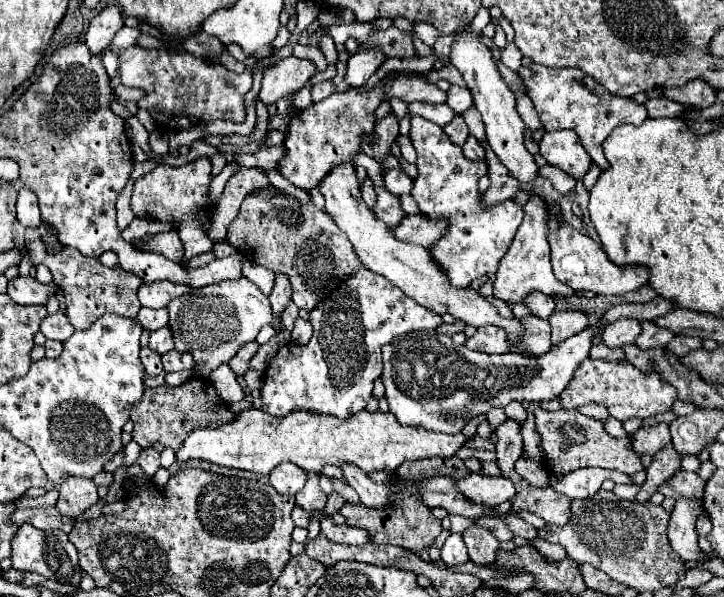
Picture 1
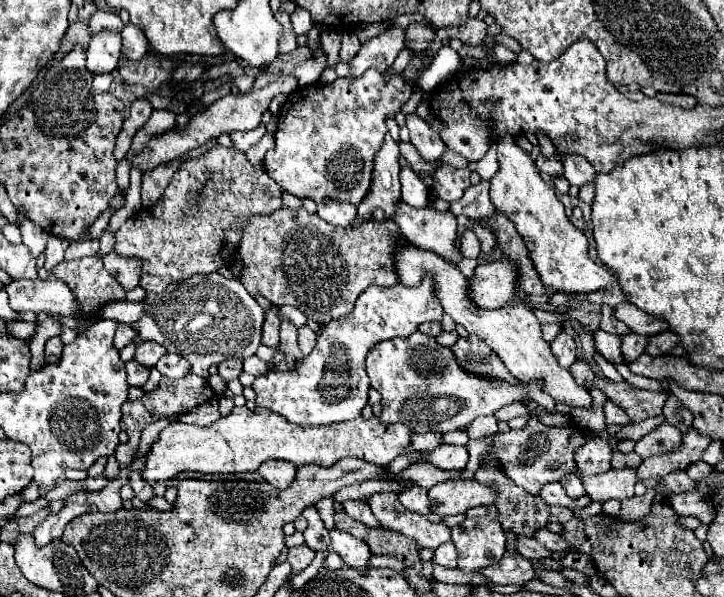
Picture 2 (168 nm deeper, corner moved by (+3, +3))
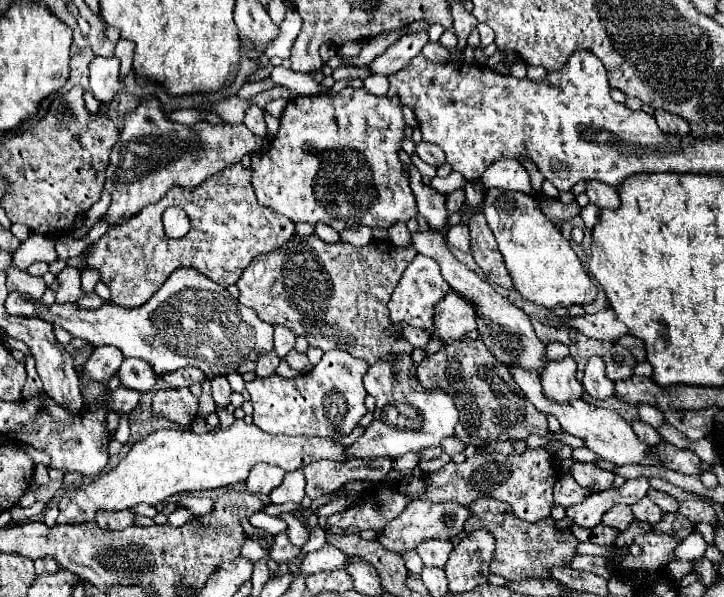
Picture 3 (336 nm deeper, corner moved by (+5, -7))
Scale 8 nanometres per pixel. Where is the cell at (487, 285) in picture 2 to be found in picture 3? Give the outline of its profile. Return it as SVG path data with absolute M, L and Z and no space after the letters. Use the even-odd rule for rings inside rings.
M448 292L436 306L436 328L432 328L444 342L462 338L466 332L476 330L476 306L460 296L458 292Z

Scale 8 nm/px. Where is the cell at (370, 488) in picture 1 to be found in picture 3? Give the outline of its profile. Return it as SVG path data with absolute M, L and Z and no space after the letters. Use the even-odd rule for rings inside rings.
M430 538L430 540L424 540L422 544L418 544L416 550L418 550L424 566L438 566L438 568L442 568L446 564L452 548L454 546L452 546L450 540L440 540L440 538L434 540L434 538Z

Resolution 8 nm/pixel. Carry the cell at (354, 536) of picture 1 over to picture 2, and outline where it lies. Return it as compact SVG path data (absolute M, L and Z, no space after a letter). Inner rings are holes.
M330 530L330 538L332 538L332 550L344 560L344 564L354 570L360 570L360 574L366 574L372 556L366 542L354 538L352 534L344 534L342 530Z

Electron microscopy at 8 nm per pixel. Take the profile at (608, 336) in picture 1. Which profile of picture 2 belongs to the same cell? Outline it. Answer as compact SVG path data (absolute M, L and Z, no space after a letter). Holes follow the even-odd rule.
M604 330L594 332L594 342L598 352L608 360L608 362L622 362L622 350L620 350L620 334L608 334Z

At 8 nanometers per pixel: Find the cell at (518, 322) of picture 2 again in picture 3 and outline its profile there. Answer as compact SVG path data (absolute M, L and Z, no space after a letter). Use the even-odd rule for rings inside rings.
M510 364L508 366L514 382L522 388L524 396L544 414L552 414L558 418L560 426L564 432L572 434L572 436L578 436L578 438L584 438L586 440L586 446L596 452L602 460L608 460L616 466L624 466L624 464L660 464L652 458L646 456L646 452L650 450L648 444L640 442L636 438L636 434L632 432L630 424L618 416L616 412L612 410L606 410L606 408L600 408L600 406L594 406L590 402L586 402L584 398L574 398L570 402L554 402L550 400L544 390L542 390L542 382L540 382L540 374L534 372L534 370L526 370L526 368L520 368L520 364Z

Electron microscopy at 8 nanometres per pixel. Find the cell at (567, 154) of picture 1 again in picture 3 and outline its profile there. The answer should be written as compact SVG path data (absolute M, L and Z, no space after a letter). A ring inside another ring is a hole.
M586 180L586 194L588 194L590 202L596 204L598 208L612 208L614 210L620 204L616 188L608 188L608 184L604 184L600 180Z

